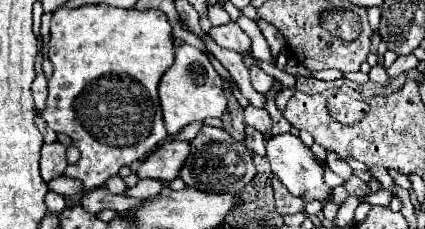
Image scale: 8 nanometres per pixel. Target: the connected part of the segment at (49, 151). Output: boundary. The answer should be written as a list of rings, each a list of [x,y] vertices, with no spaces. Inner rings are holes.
[[[51,143],[43,145],[41,149],[41,177],[45,183],[49,183],[55,177],[61,177],[67,167],[65,159],[65,145],[61,143]]]

